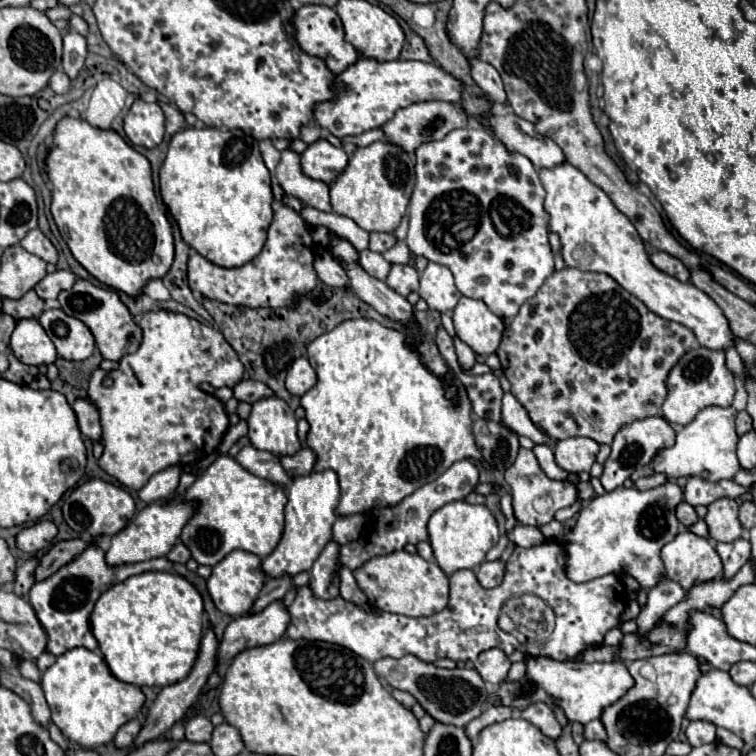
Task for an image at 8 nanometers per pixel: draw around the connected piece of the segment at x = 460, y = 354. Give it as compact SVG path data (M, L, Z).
M455 336L455 350L457 350L457 360L459 360L459 366L463 370L471 370L475 366L475 352L463 344L457 336Z

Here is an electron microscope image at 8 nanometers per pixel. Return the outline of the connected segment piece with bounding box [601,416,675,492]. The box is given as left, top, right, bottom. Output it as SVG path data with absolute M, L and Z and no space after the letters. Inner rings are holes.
M649 416L645 420L635 420L633 424L621 428L611 444L611 454L607 458L607 462L603 464L603 474L601 474L601 484L607 492L619 488L631 474L635 468L639 466L647 466L651 462L651 458L655 456L655 452L659 448L671 446L675 442L675 432L673 428L667 424L665 418L661 416Z

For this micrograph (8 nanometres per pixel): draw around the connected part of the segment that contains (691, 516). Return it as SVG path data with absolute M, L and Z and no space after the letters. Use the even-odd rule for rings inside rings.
M685 502L677 504L677 508L675 508L675 516L677 516L677 520L679 520L683 526L689 526L689 524L697 522L697 514L695 514L693 506L689 506L689 504L685 504Z

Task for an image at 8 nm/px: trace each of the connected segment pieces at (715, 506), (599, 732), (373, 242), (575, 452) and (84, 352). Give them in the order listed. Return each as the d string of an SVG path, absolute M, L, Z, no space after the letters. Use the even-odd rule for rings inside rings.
M721 498L715 500L713 504L707 506L707 516L705 524L709 528L709 538L715 542L733 542L741 538L743 528L737 518L737 502L731 498Z
M591 720L589 724L585 724L583 728L583 738L585 740L605 740L607 734L605 734L605 728L599 720Z
M371 232L371 236L369 236L369 250L383 254L383 252L387 252L395 242L397 242L397 240L395 240L393 234L385 234L385 232Z
M567 438L559 440L553 452L557 466L565 472L589 472L599 452L599 444L591 438Z
M45 310L39 316L41 326L65 360L85 360L95 350L91 330L77 318L67 316L63 310Z

